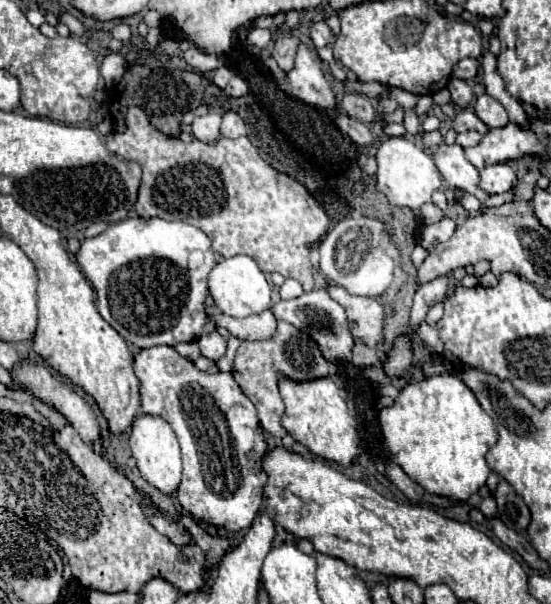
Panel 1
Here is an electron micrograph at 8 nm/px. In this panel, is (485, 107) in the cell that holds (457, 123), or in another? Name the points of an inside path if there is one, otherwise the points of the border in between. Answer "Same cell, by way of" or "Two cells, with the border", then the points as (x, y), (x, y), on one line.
Two cells, with the border (471, 107), (476, 116), (491, 129)

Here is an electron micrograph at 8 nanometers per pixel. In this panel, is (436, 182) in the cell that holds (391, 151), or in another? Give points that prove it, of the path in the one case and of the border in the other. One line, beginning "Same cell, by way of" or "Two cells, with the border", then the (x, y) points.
Same cell, by way of (413, 169)

